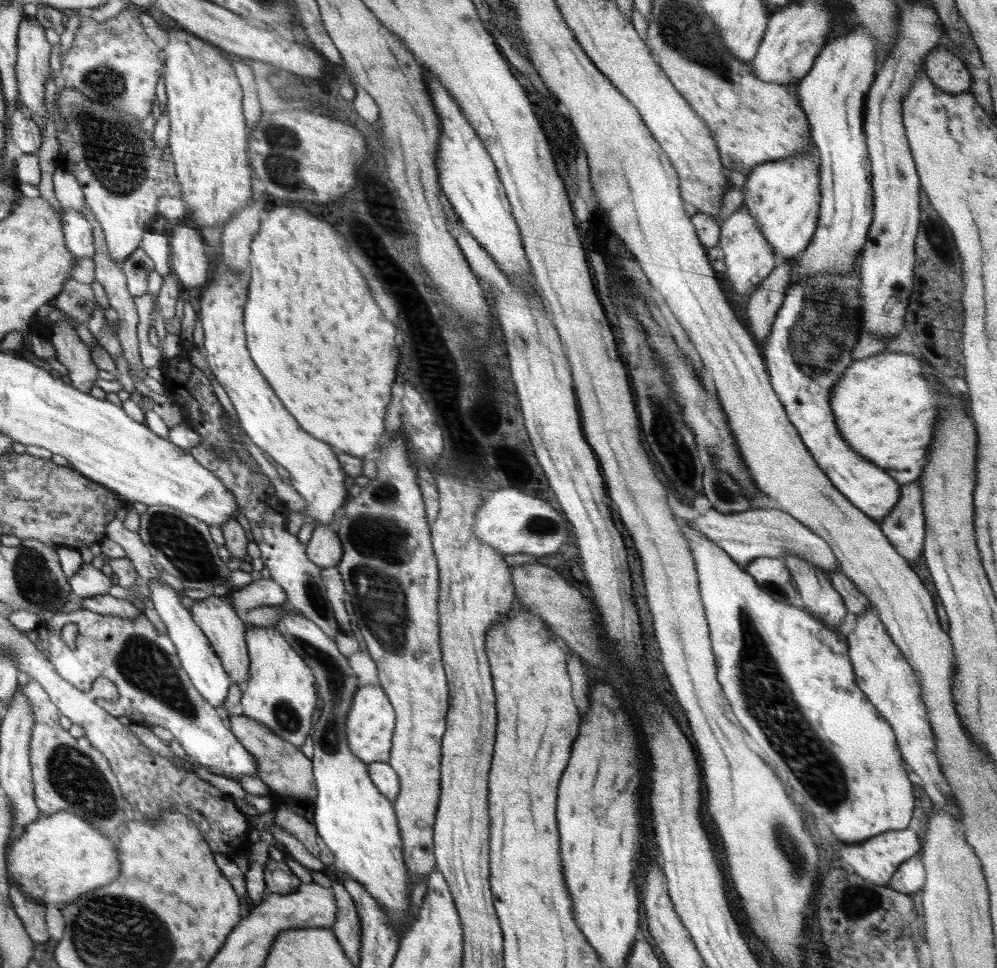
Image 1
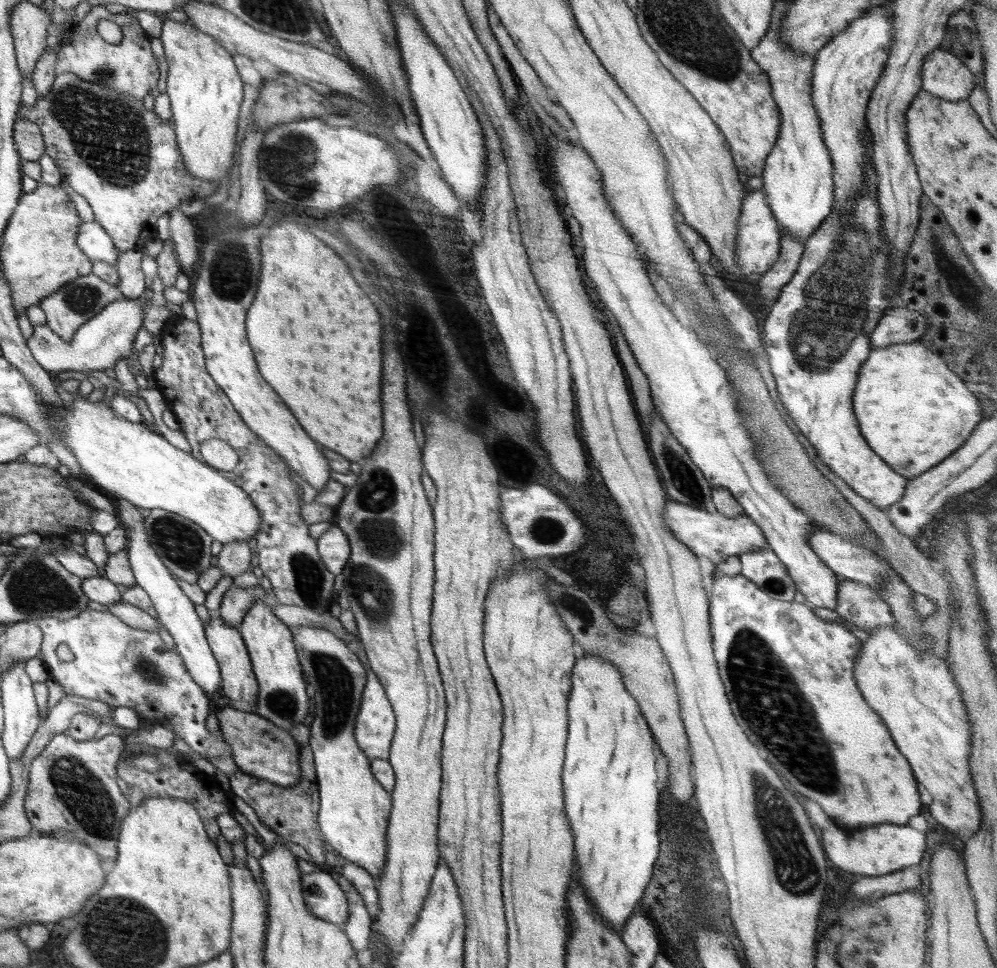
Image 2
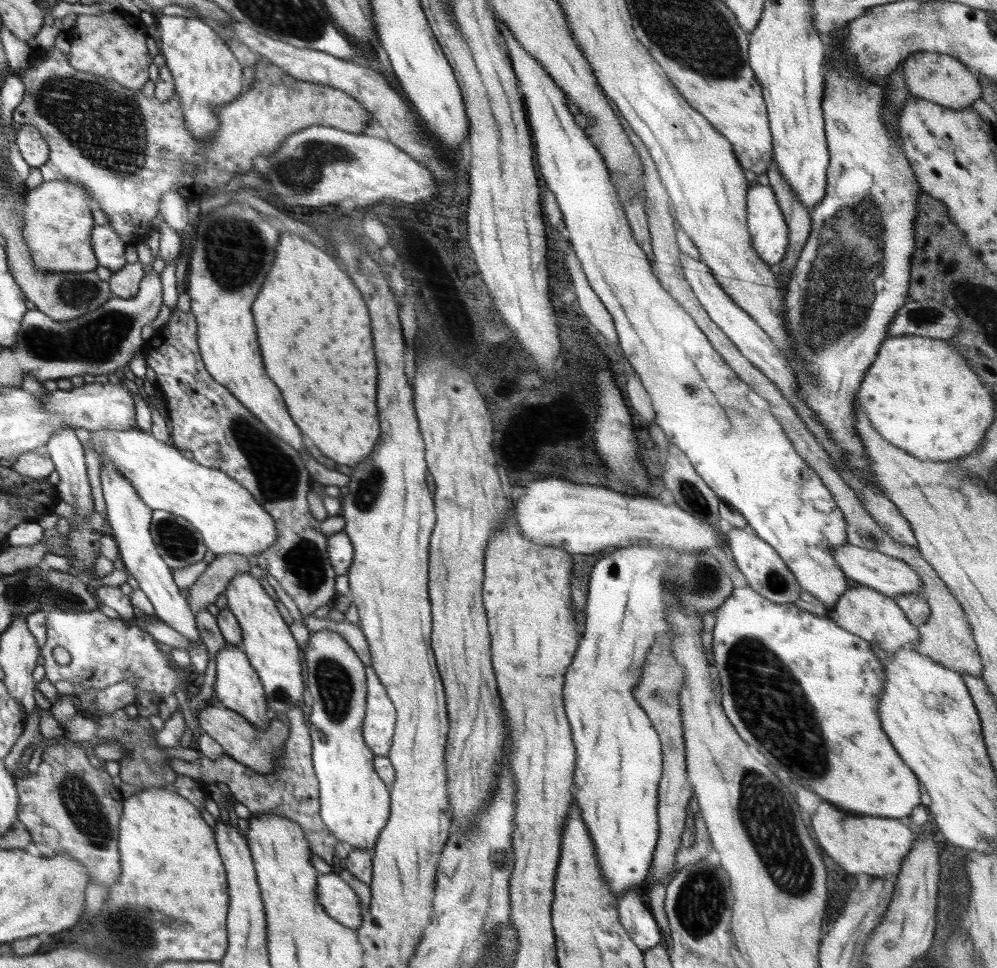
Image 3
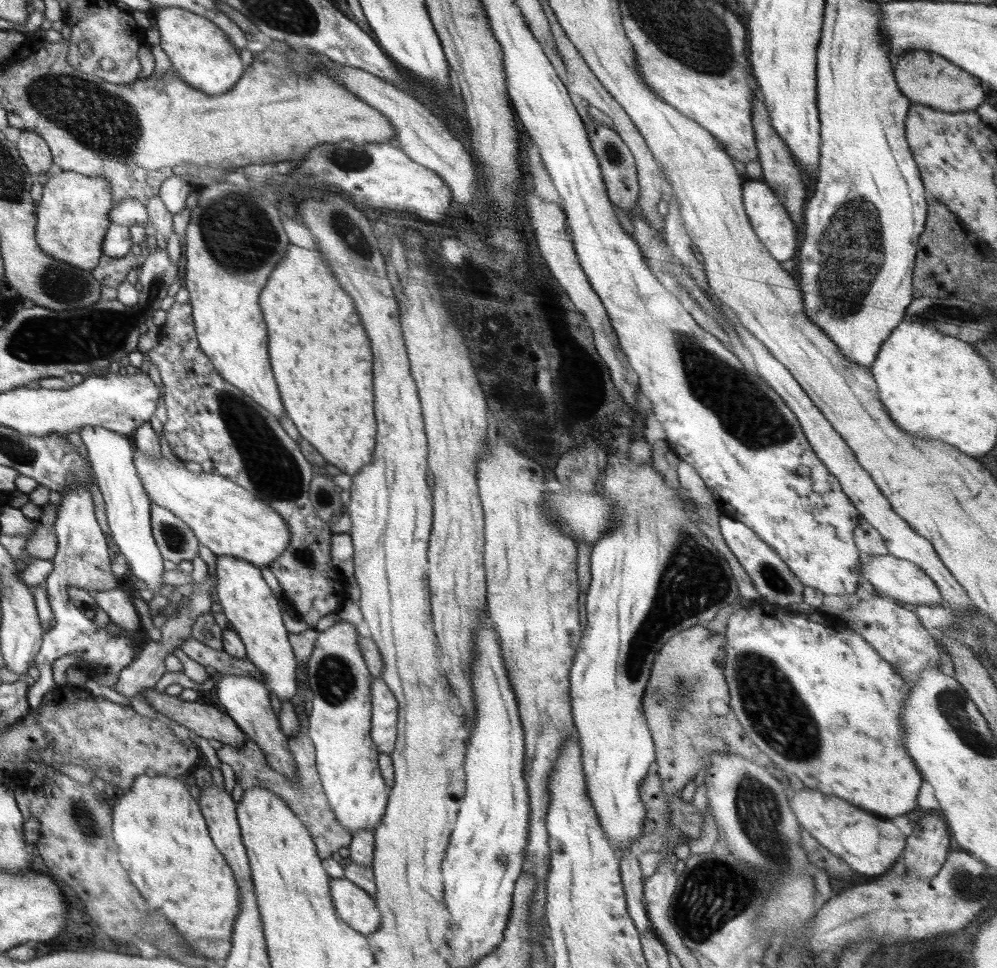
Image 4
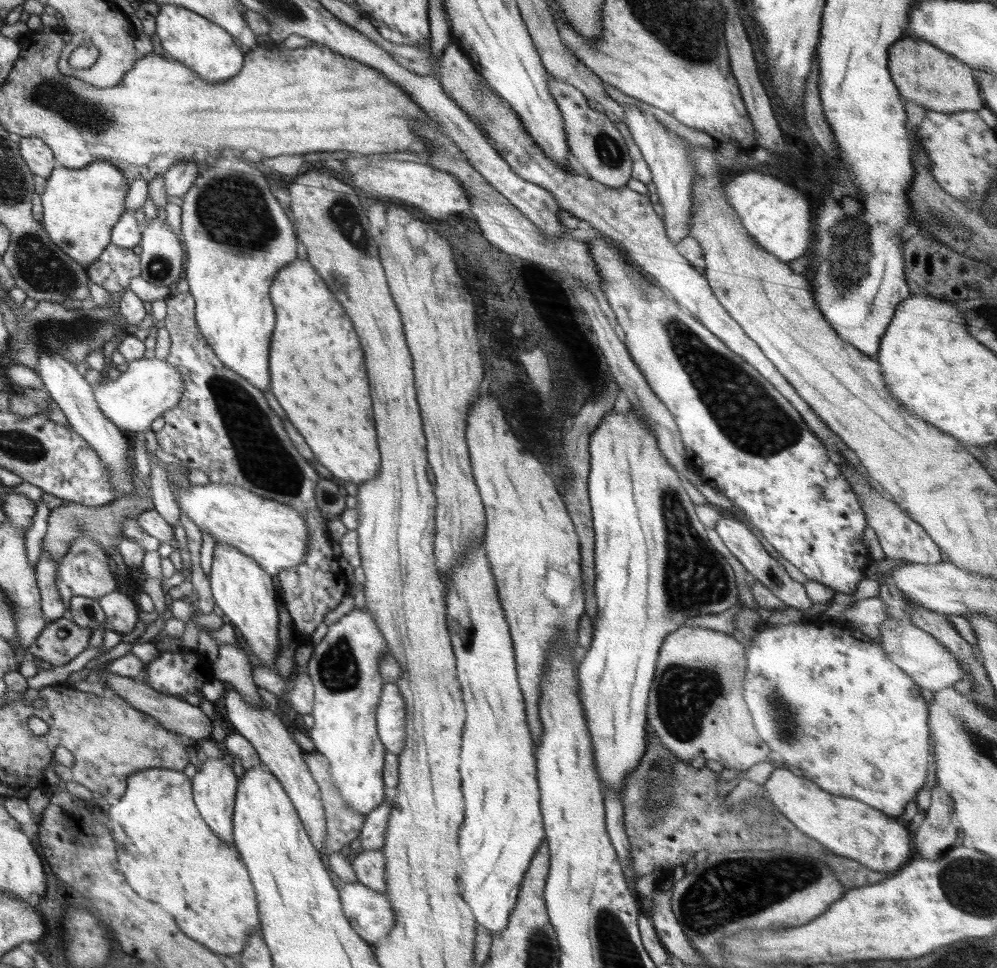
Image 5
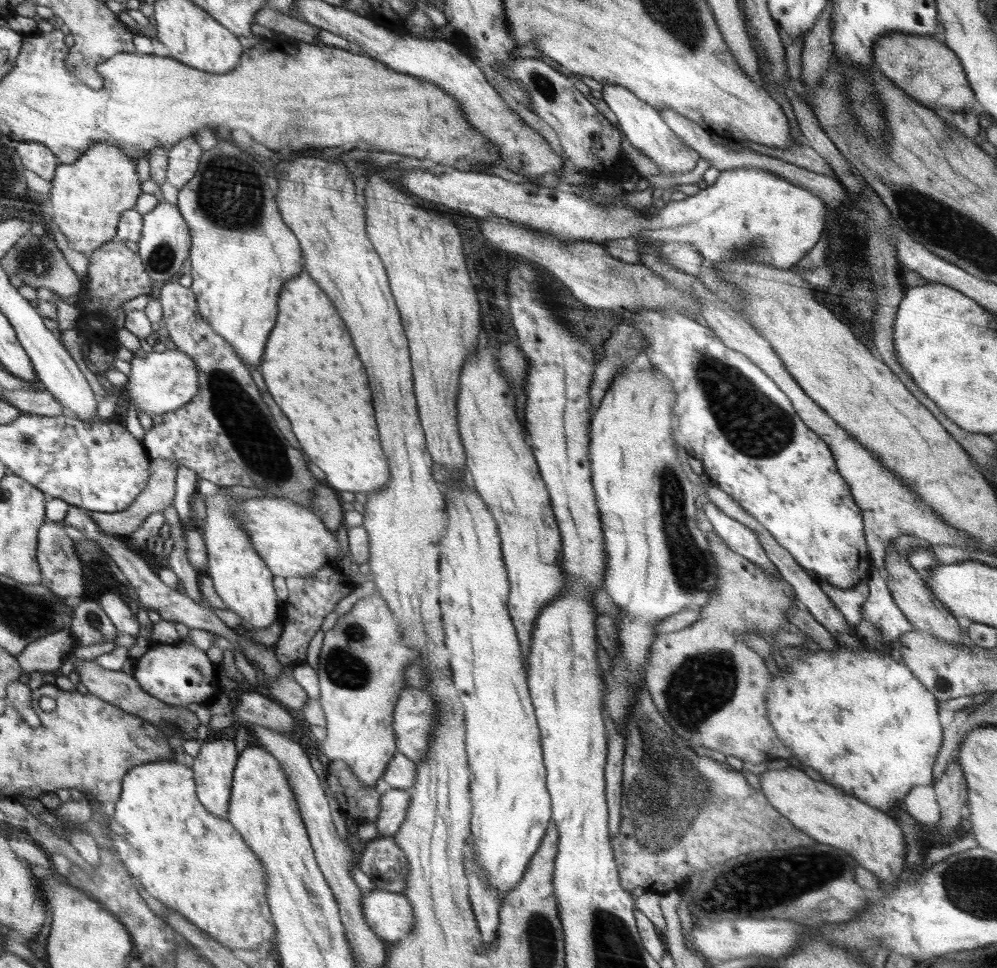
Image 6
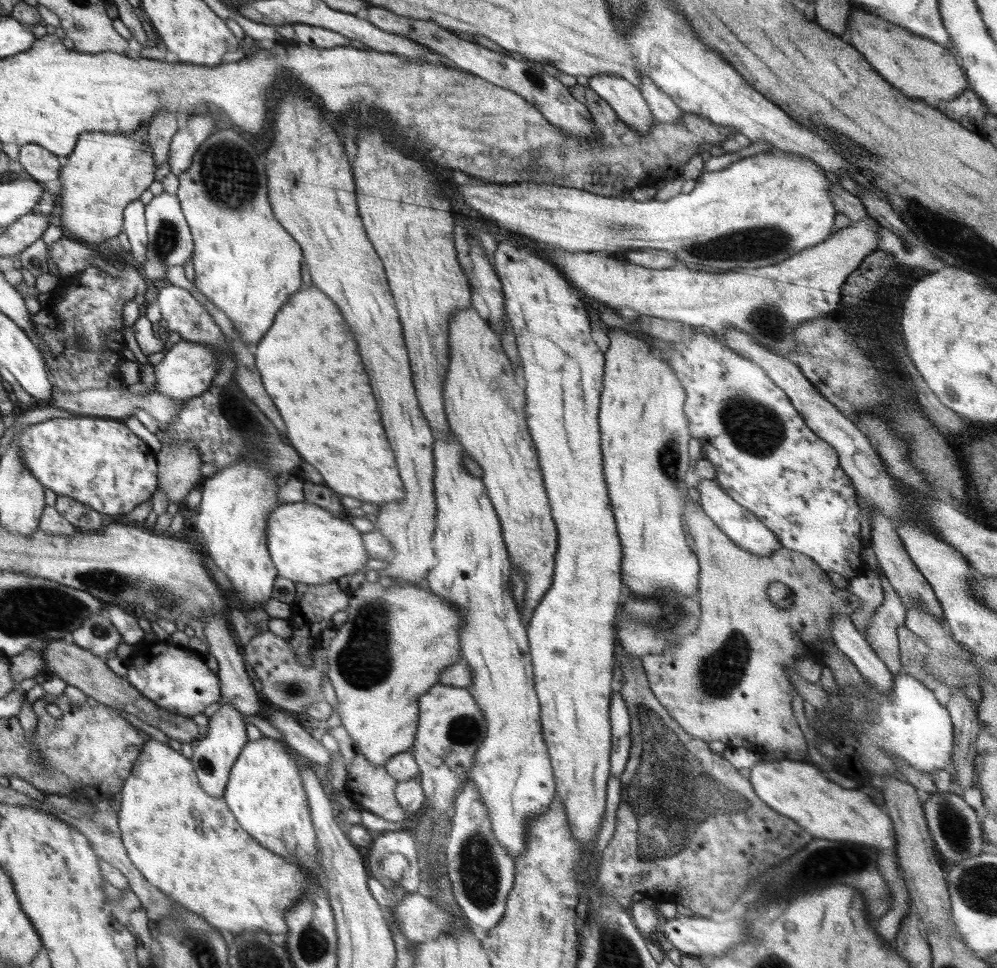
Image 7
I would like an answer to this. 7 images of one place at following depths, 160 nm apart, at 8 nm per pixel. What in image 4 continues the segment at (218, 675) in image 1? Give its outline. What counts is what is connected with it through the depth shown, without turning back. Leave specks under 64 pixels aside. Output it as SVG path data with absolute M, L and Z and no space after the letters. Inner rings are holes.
M84 427L79 434L88 449L89 462L103 494L105 513L115 544L127 558L129 572L145 582L152 592L160 586L160 574L164 570L163 556L160 556L154 530L151 528L151 499L135 467L132 446L126 435L102 427Z

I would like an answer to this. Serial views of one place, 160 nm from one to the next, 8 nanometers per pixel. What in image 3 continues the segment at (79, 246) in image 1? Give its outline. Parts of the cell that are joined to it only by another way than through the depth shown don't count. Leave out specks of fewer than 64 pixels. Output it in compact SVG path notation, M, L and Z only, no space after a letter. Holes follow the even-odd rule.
M95 225L91 232L91 243L98 257L99 266L114 272L127 266L124 257L126 243L112 225Z

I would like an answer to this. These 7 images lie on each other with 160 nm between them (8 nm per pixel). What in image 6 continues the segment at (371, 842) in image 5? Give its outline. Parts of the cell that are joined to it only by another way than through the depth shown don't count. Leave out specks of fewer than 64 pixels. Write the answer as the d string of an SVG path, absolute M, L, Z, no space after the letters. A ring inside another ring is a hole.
M382 789L380 796L380 815L375 822L378 837L392 837L406 819L410 805L410 791L405 789Z

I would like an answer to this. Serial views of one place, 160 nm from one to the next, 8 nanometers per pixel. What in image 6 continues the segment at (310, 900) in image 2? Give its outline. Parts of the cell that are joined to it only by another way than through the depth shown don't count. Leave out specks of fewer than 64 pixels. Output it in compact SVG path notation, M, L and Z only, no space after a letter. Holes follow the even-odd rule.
M374 889L364 893L363 913L367 924L381 939L394 943L411 934L415 913L404 893Z

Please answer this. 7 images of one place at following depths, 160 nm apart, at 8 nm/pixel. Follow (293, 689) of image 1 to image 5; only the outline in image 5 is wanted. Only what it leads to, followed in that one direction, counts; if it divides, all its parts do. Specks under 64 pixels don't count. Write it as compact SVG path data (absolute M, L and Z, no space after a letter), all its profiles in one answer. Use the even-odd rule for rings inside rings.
M216 543L209 583L216 606L245 639L251 651L266 664L276 666L278 654L278 606L270 573L247 553L228 543Z

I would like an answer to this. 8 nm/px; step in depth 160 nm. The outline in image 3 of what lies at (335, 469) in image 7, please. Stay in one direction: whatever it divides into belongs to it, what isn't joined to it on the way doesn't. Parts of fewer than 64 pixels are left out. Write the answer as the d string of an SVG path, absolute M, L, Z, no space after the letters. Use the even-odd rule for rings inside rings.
M288 234L280 235L280 248L276 248L276 268L272 268L272 276L268 276L268 284L264 284L264 292L258 294L256 302L252 304L252 318L254 326L258 328L258 346L264 348L264 364L268 364L268 376L284 388L284 400L288 400L288 408L292 408L292 420L304 428L304 434L312 438L312 442L338 465L346 464L353 468L360 462L365 463L366 458L376 446L376 440L380 438L380 426L378 426L378 408L376 408L376 358L372 350L372 332L370 332L370 318L368 308L358 292L358 288L350 282L350 278L338 268L338 264L326 256L320 248L312 246L310 242Z

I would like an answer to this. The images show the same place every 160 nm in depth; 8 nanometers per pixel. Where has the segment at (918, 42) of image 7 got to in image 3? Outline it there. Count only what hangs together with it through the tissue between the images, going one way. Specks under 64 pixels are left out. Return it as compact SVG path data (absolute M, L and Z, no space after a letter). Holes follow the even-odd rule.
M918 51L903 60L897 68L901 69L909 94L930 100L950 109L966 109L981 98L978 74L949 54Z

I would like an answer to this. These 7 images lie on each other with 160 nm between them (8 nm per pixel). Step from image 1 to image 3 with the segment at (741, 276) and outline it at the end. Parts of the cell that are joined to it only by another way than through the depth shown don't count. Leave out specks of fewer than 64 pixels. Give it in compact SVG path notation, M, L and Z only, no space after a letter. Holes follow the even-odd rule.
M755 185L747 190L747 229L753 250L769 265L778 264L788 248L788 227L770 185Z

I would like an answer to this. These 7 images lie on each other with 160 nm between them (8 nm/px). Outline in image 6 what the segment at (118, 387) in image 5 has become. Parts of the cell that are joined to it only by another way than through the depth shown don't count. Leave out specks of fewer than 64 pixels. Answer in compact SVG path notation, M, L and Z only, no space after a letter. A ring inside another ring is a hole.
M178 350L166 352L150 352L144 357L134 357L131 361L130 376L122 389L120 398L123 412L130 404L136 404L138 412L146 412L148 416L163 415L183 407L184 404L195 398L199 392L199 370L195 360L187 353Z

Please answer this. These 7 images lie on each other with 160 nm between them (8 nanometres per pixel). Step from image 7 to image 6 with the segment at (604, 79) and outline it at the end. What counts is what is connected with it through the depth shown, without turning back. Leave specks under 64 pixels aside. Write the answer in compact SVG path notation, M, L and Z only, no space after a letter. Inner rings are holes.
M604 84L601 93L601 99L617 117L618 125L622 128L623 134L626 134L631 145L656 162L662 169L662 175L690 172L696 168L696 162L700 160L698 152L686 145L677 134L667 127L656 108L646 104L624 87Z

